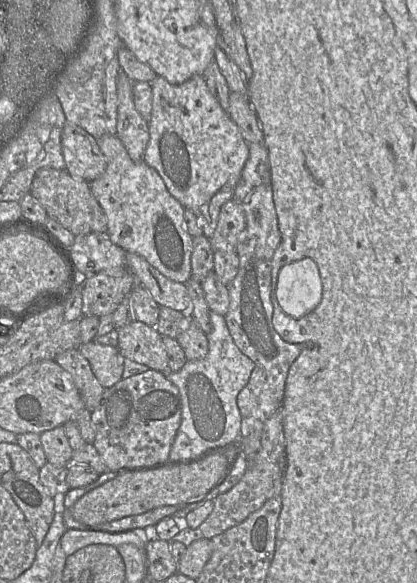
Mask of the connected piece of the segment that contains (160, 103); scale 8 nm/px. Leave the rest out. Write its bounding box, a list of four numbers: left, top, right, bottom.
[143,75,249,238]

